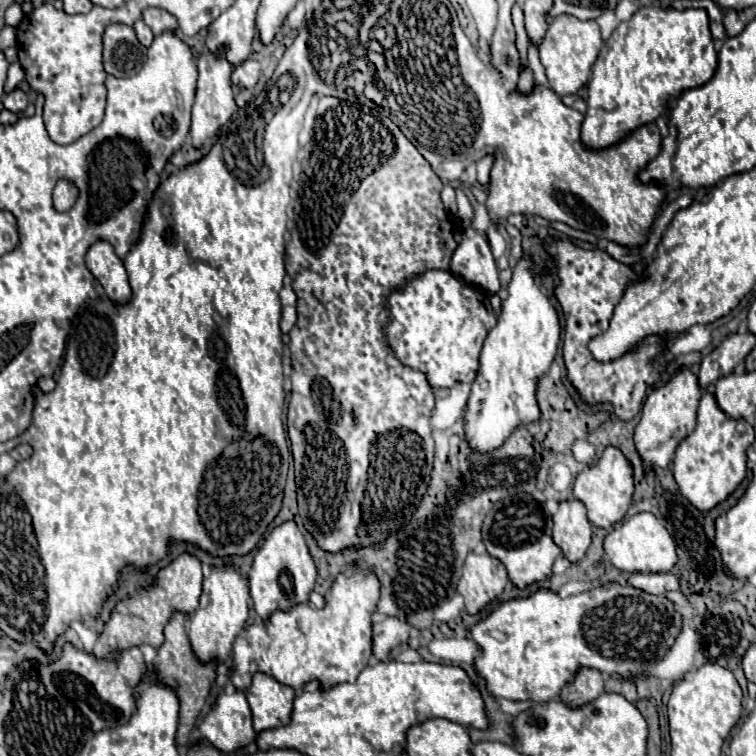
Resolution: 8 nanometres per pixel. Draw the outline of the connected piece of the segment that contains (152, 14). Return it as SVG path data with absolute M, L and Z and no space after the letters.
M148 7L142 11L142 19L144 23L154 31L154 35L160 35L168 29L178 29L178 21L164 9L158 7Z

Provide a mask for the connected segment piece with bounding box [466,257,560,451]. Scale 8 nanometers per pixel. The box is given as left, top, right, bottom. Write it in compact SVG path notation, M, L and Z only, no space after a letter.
M522 257L514 267L508 285L508 297L502 301L498 325L488 333L482 355L480 371L472 385L466 405L466 437L478 451L498 449L508 435L522 423L536 421L540 409L536 403L536 379L544 375L554 361L560 343L558 311L550 297L542 293L534 275L534 261Z

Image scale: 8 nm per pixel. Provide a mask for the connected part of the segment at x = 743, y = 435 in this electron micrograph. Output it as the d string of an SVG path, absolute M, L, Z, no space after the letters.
M706 389L706 393L700 399L700 407L698 407L698 425L694 429L694 433L690 433L684 441L680 441L680 445L676 447L676 455L672 461L672 471L676 477L676 483L682 491L682 495L700 511L710 511L716 503L724 501L738 485L740 481L746 477L746 449L748 445L754 441L754 429L750 423L746 423L746 419L732 419L728 417L716 403L714 393L710 389Z

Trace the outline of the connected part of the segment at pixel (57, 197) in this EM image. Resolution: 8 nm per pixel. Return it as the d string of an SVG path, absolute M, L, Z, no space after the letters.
M60 179L54 187L54 207L58 211L68 211L76 203L76 189L72 189L72 181Z

